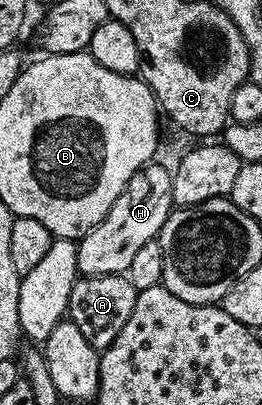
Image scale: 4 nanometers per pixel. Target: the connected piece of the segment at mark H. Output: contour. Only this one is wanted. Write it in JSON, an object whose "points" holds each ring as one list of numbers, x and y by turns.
{"points":[[154,165,140,167,132,180,128,180,124,192,116,196,116,204,112,204,106,219,89,230,83,238,77,239,79,275,91,278,101,274,125,274,138,249,157,239,168,220,174,201,171,171]]}

